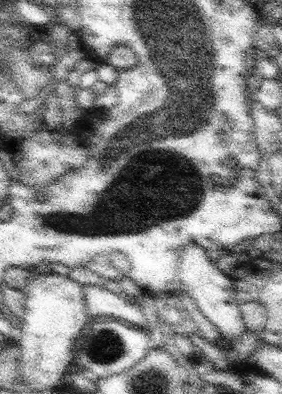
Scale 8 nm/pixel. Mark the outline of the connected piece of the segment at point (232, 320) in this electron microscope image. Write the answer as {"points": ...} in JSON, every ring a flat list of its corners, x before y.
{"points":[[189,243,183,247,179,274,182,282,181,290,185,290,186,294,195,301,201,312,217,327,221,337,231,340,247,332,240,305,237,303,233,280,209,257,205,247,197,243]]}

